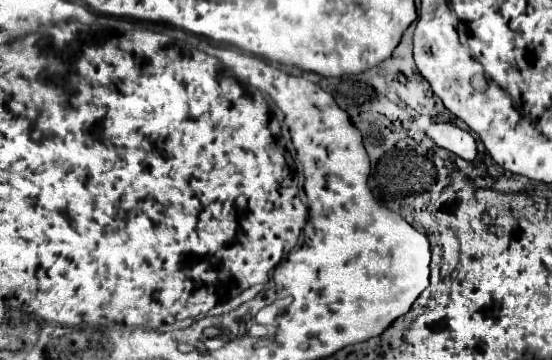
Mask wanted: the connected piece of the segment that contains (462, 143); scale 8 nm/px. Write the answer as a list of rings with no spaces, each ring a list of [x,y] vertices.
[[[436,122],[426,128],[426,136],[432,138],[434,144],[458,154],[464,160],[476,158],[476,140],[470,132],[450,124],[450,122]]]

